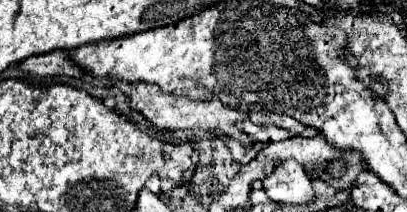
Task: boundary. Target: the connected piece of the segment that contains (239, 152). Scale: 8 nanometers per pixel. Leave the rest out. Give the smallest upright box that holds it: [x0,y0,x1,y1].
[226,141,260,163]

